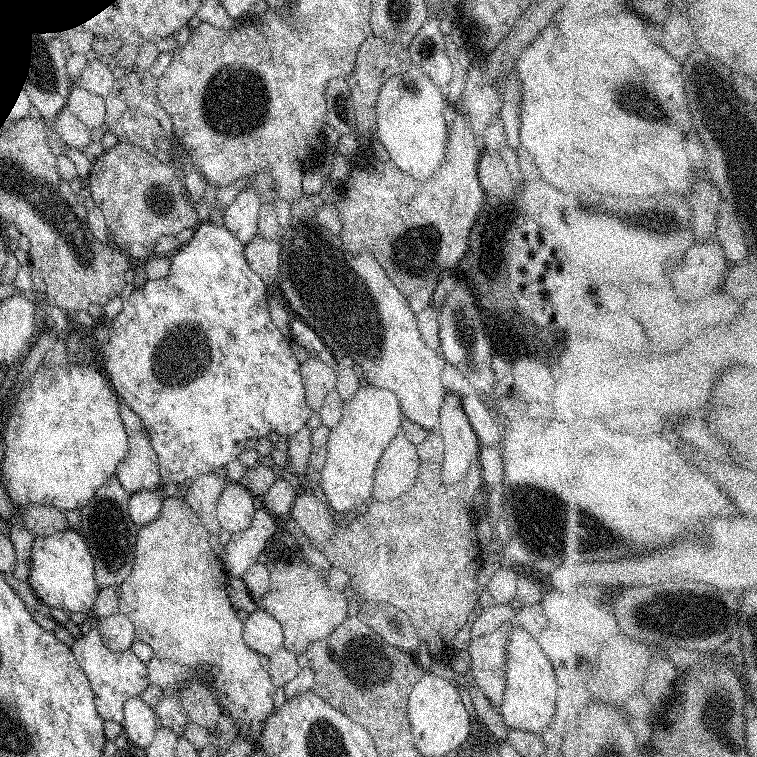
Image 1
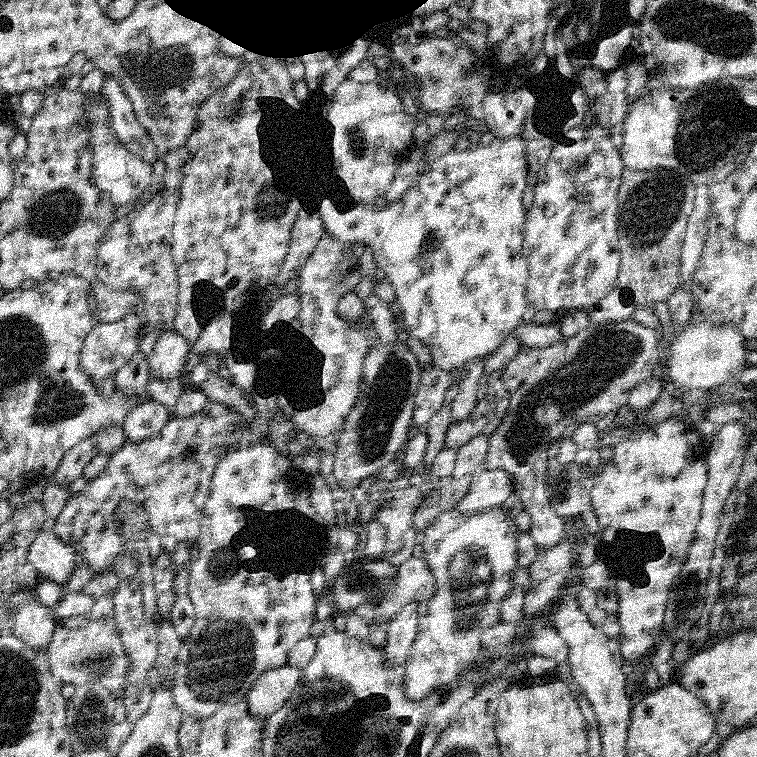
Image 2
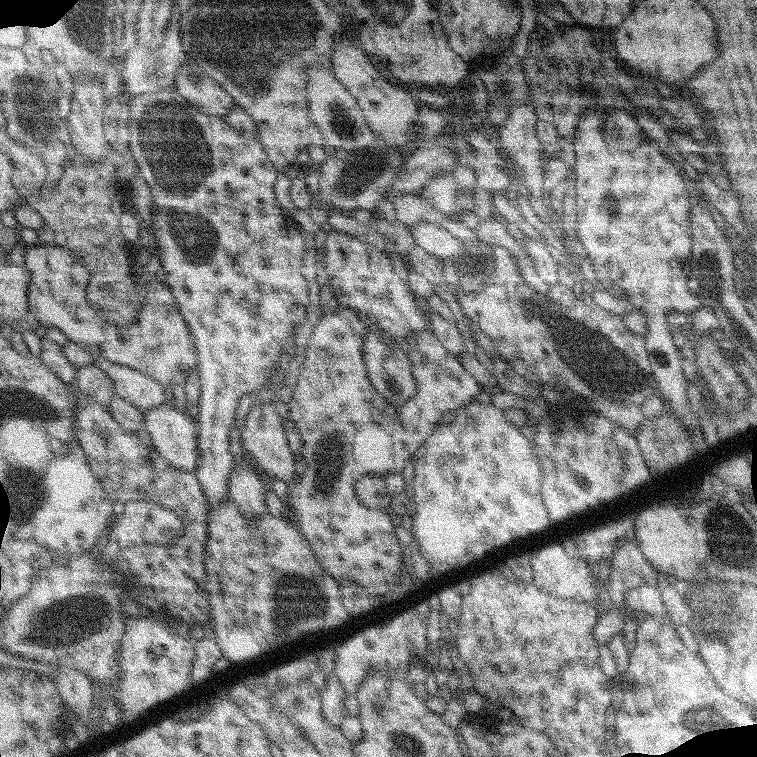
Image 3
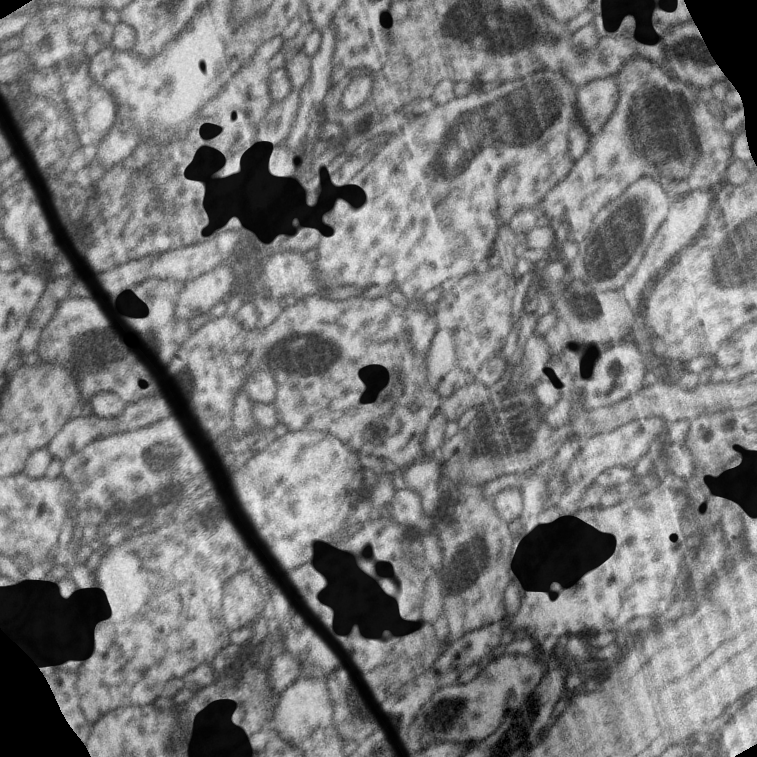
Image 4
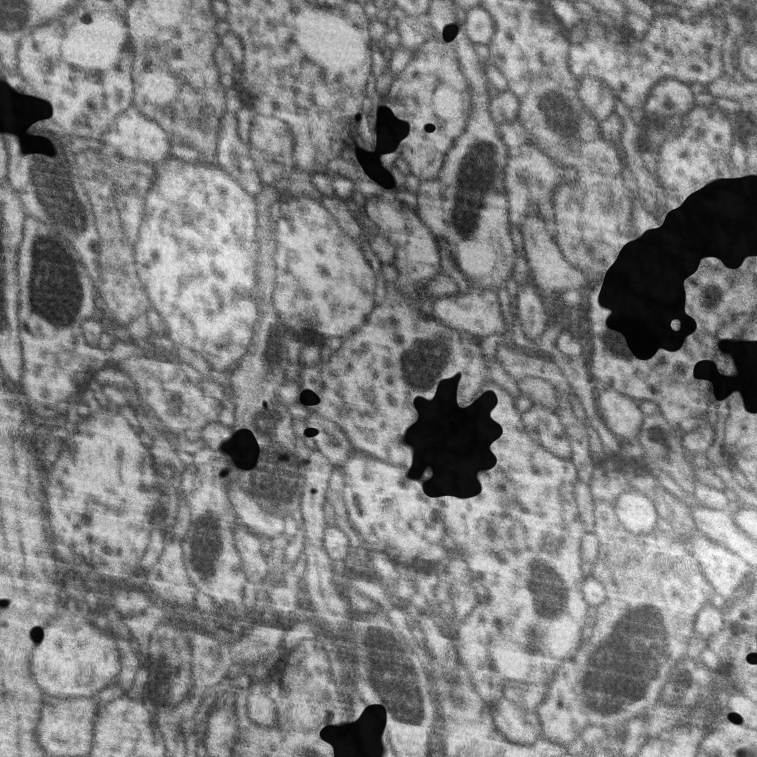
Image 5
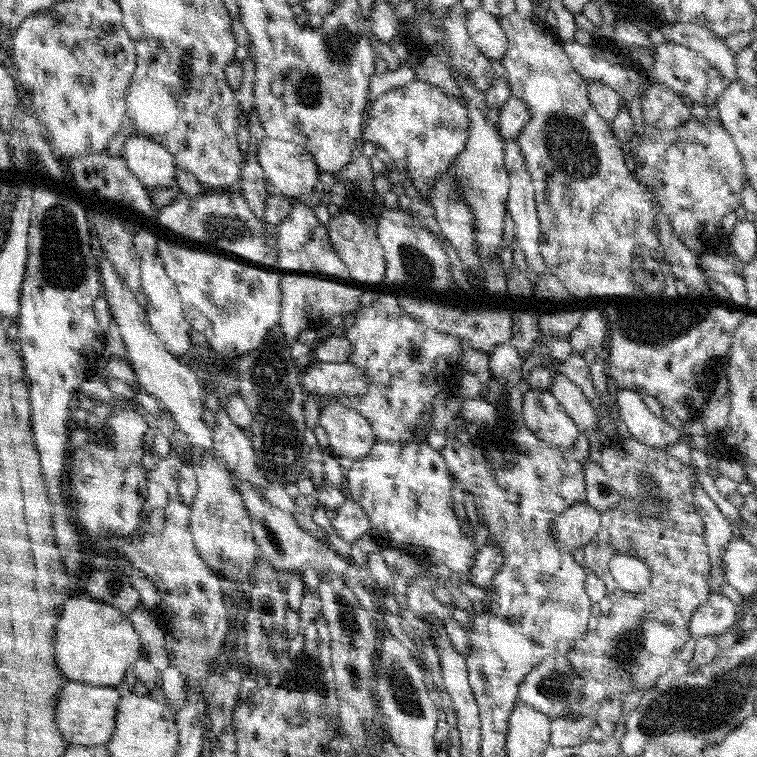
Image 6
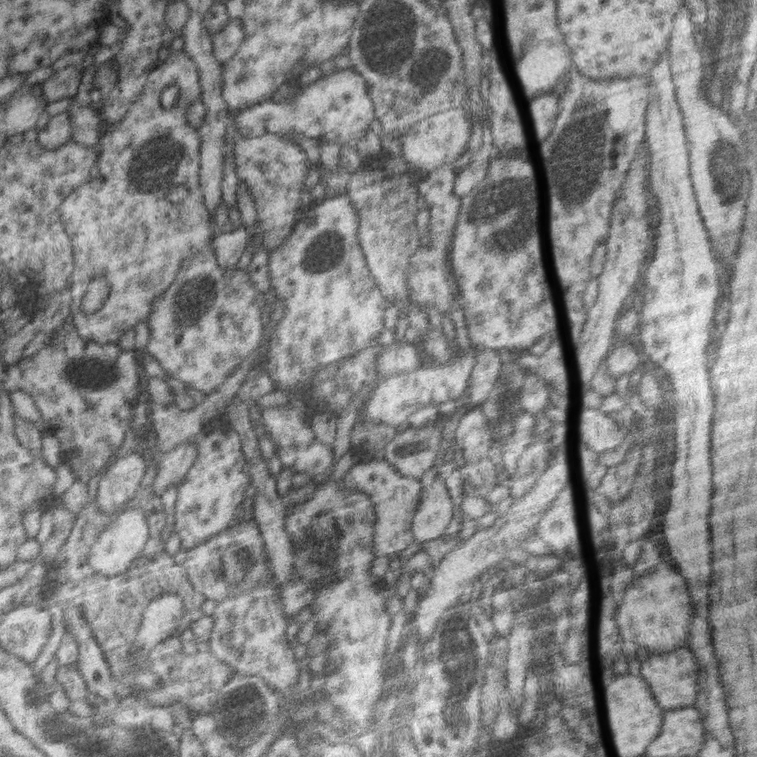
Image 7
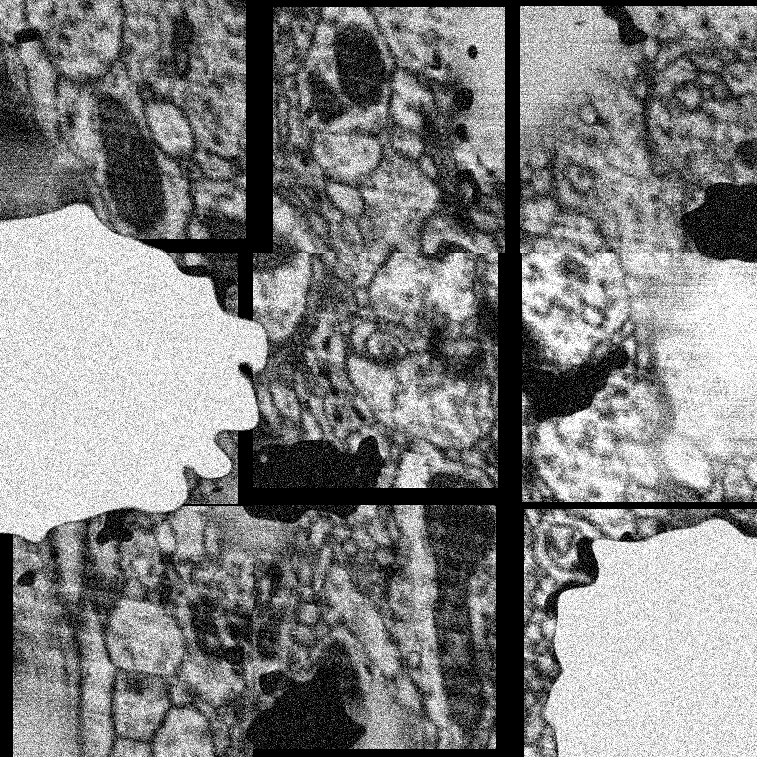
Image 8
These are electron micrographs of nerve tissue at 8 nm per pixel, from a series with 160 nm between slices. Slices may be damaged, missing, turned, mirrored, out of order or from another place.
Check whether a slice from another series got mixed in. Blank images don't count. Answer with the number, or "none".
1

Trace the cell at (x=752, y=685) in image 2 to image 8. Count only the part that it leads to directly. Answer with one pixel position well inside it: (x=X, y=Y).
(x=139, y=638)

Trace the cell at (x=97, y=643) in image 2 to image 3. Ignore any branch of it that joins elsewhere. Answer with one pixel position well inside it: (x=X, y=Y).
(x=28, y=170)

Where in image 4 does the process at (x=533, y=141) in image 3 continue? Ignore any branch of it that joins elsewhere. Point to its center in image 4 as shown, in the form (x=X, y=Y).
(x=623, y=446)

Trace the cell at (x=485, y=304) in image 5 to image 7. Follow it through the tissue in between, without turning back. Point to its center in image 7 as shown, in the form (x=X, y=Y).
(x=207, y=322)

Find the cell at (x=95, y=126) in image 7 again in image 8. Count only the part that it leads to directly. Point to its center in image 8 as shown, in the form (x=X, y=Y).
(x=668, y=81)

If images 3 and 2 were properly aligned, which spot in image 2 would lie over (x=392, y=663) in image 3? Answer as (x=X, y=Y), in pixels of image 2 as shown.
(x=342, y=79)

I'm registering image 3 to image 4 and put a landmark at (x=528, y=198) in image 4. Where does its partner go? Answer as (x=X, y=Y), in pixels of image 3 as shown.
(x=257, y=177)

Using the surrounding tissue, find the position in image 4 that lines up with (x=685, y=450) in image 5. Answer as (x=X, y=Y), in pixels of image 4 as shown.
(x=280, y=82)

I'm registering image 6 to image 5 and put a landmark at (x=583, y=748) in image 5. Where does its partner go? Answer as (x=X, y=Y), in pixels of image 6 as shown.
(x=584, y=741)

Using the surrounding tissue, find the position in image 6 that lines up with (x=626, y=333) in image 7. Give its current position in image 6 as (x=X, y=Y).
(x=111, y=340)

